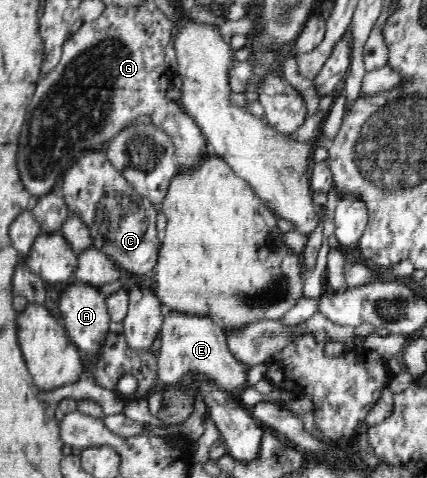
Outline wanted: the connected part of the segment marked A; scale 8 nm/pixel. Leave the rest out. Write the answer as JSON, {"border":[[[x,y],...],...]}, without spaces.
{"border":[[[75,280],[68,283],[66,289],[64,288],[60,293],[58,307],[62,313],[61,320],[66,328],[66,333],[77,351],[84,353],[84,357],[88,357],[88,359],[97,360],[97,355],[100,353],[102,343],[108,333],[108,323],[111,319],[105,301],[106,298],[100,288]]]}

